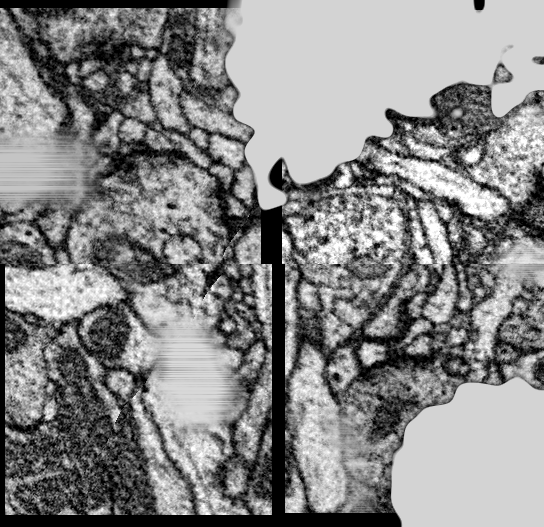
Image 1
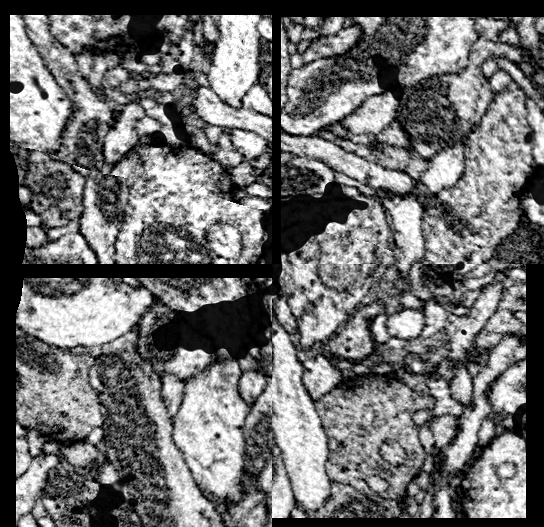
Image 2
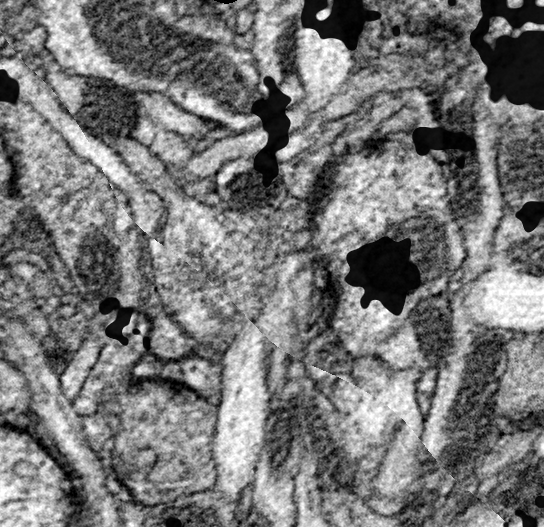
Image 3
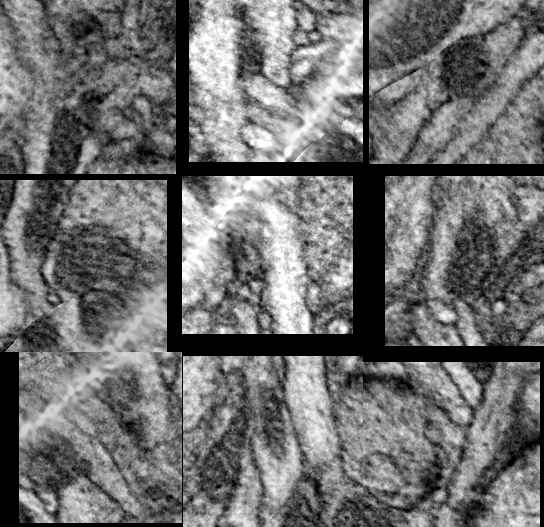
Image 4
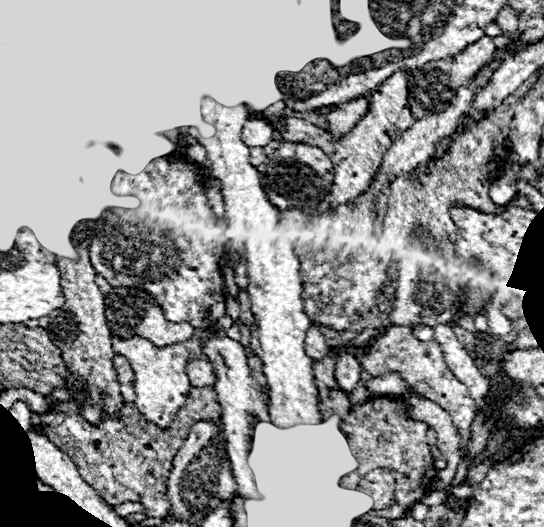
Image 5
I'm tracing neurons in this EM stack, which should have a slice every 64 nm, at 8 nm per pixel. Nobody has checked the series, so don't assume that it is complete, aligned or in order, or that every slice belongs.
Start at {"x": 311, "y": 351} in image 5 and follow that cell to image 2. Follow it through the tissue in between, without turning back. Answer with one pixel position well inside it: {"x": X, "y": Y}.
{"x": 285, "y": 315}

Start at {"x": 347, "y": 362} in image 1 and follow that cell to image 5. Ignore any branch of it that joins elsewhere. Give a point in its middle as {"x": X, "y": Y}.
{"x": 348, "y": 374}

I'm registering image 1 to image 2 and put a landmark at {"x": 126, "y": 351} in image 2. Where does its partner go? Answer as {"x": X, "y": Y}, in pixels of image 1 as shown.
{"x": 77, "y": 332}

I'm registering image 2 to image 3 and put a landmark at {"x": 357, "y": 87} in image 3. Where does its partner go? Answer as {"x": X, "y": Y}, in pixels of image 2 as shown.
{"x": 198, "y": 97}

